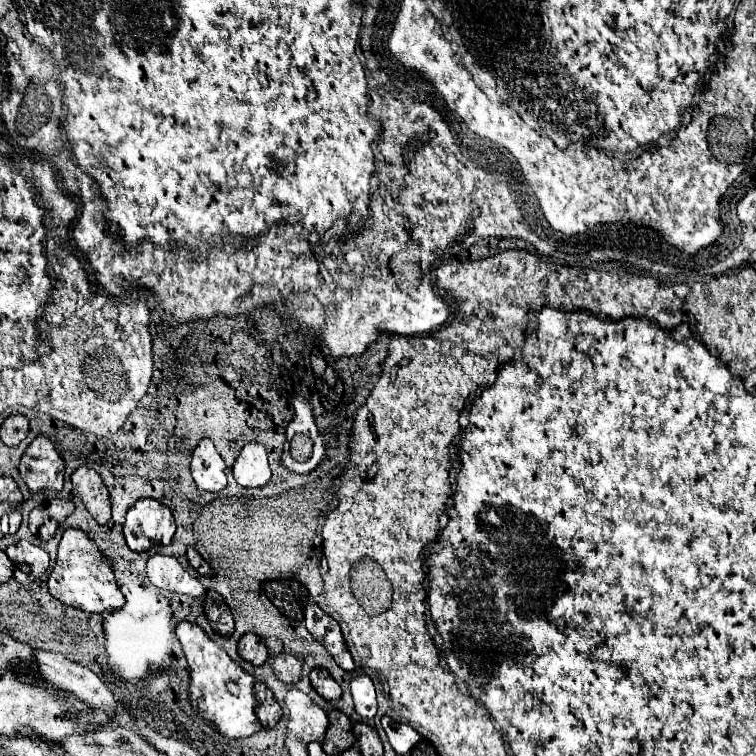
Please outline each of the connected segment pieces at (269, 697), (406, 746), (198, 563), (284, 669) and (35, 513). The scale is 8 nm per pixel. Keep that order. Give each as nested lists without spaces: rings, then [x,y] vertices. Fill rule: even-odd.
[[[255,683],[255,693],[259,697],[259,709],[257,709],[257,715],[259,715],[259,721],[263,727],[275,727],[277,721],[281,719],[283,715],[283,709],[281,705],[275,701],[273,693],[263,685],[263,683]]]
[[[387,715],[381,719],[381,725],[383,725],[385,733],[387,733],[387,739],[389,739],[391,747],[393,747],[399,755],[409,753],[409,751],[417,745],[417,741],[421,739],[419,733],[417,733],[413,727],[405,725],[405,723],[397,723],[397,721],[393,721],[393,719],[387,717]]]
[[[193,547],[187,549],[187,559],[189,559],[189,565],[191,565],[197,573],[201,573],[201,575],[209,575],[209,573],[213,571],[211,565],[207,565],[205,559],[199,555],[199,551],[195,551]]]
[[[279,653],[279,655],[271,657],[269,665],[273,667],[275,675],[283,683],[297,683],[301,679],[301,663],[297,657],[293,657],[289,653]]]
[[[37,507],[37,509],[33,509],[33,511],[31,511],[31,515],[29,515],[29,529],[31,529],[31,533],[33,533],[33,535],[37,535],[39,525],[41,525],[43,521],[47,521],[47,519],[51,519],[51,517],[49,517],[47,507]]]

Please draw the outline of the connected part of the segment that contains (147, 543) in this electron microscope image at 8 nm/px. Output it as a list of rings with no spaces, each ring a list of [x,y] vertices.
[[[139,499],[127,511],[123,533],[129,549],[141,553],[153,545],[169,545],[175,535],[175,519],[163,503],[155,499]]]

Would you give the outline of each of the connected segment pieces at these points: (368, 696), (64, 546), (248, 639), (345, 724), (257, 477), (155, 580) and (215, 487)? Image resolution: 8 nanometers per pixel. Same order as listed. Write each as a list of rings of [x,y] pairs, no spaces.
[[[357,675],[351,681],[351,693],[355,709],[361,717],[375,717],[377,713],[377,699],[375,699],[375,687],[369,675]]]
[[[65,529],[59,541],[57,563],[49,573],[47,587],[49,593],[61,603],[79,607],[89,613],[105,613],[111,609],[119,609],[125,603],[125,597],[117,587],[111,563],[107,563],[107,557],[99,551],[99,547],[95,547],[95,541],[89,539],[85,531],[79,529]]]
[[[247,633],[241,637],[239,641],[239,655],[253,663],[253,665],[263,665],[269,657],[269,651],[267,651],[267,645],[265,645],[265,639],[255,635],[255,633]]]
[[[329,711],[329,729],[323,741],[323,749],[329,755],[341,755],[345,749],[349,749],[355,741],[351,721],[341,711]]]
[[[261,443],[243,445],[239,457],[233,463],[233,477],[243,487],[263,487],[271,479],[267,451]]]
[[[151,555],[147,559],[147,577],[155,587],[171,593],[185,593],[191,597],[201,597],[205,593],[203,585],[171,555]]]
[[[201,439],[195,447],[191,475],[195,479],[195,485],[203,491],[219,491],[227,485],[225,461],[211,439]]]

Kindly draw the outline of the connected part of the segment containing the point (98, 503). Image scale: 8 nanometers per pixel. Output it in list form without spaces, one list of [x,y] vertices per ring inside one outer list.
[[[79,467],[71,475],[71,483],[77,495],[83,499],[87,511],[93,515],[93,519],[99,525],[105,525],[111,519],[111,501],[109,491],[99,473],[89,467]]]

